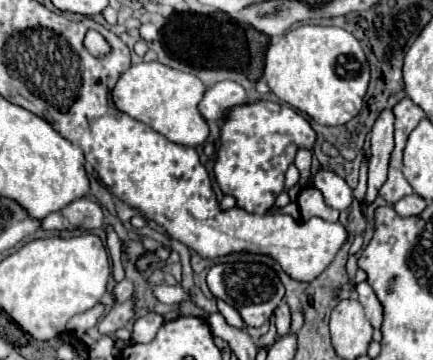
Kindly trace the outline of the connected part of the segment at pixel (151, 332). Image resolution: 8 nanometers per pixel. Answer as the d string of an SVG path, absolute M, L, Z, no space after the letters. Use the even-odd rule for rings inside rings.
M148 313L140 319L136 319L134 329L132 329L132 341L134 343L150 343L156 337L158 327L162 323L164 323L164 317L158 313Z

